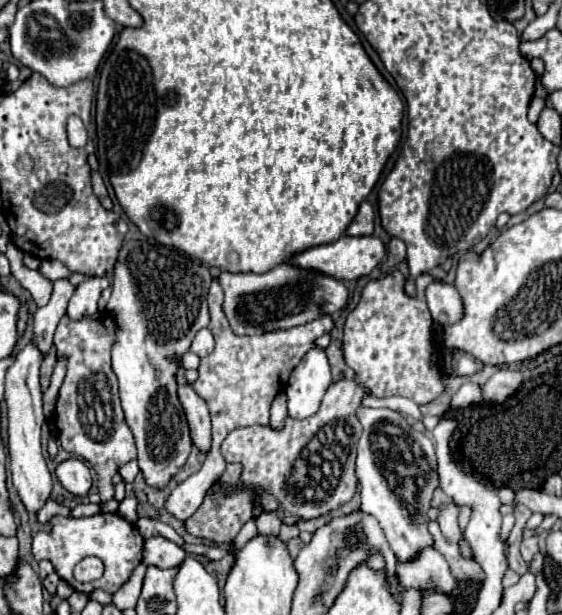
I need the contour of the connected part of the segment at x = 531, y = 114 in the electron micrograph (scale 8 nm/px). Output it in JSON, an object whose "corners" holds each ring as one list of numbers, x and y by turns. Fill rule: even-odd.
{"corners":[[534,96,534,98,532,98,532,104,530,104,530,110,528,110,528,120,530,120,532,124,536,124,540,112,542,112,544,108,546,108,546,98]]}

